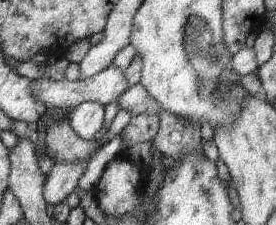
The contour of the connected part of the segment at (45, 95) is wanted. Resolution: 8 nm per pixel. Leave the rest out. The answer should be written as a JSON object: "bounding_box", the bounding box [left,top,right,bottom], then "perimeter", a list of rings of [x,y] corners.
{"bounding_box":[33,66,129,108],"perimeter":[[[113,66],[99,72],[87,80],[75,82],[53,81],[48,79],[33,80],[35,98],[51,108],[73,108],[86,101],[99,102],[106,106],[116,100],[129,88],[123,70]]]}

